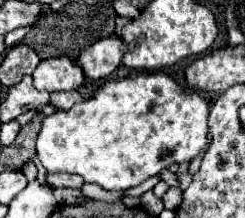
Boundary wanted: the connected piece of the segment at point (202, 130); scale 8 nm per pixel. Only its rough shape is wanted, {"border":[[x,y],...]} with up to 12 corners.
{"border":[[166,74],[46,116],[36,154],[104,190],[208,146],[210,104]]}

